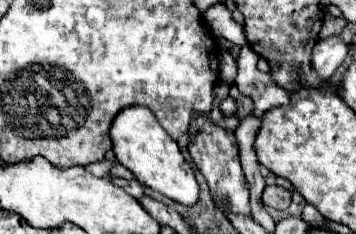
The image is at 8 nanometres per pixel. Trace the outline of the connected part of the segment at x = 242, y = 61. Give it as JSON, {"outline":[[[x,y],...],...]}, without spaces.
{"outline":[[[242,46],[238,56],[238,76],[236,86],[244,96],[254,100],[254,116],[262,116],[266,110],[274,106],[282,106],[290,102],[290,92],[286,88],[276,86],[268,72],[258,70],[258,56],[250,50],[250,46]]]}

